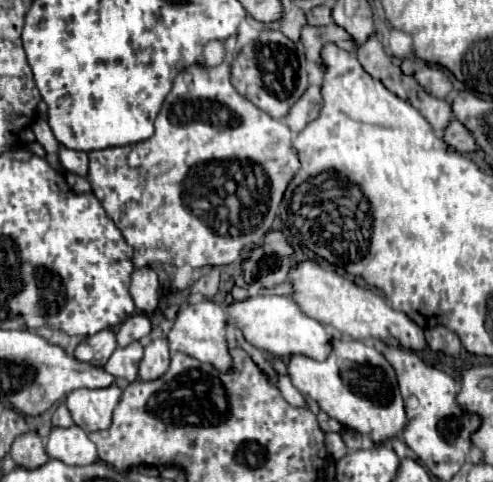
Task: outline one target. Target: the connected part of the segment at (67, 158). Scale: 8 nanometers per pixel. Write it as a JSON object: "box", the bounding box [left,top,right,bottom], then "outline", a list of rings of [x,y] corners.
{"box":[59,147,89,177],"outline":[[[61,147],[59,149],[59,159],[61,159],[63,167],[71,173],[77,173],[77,175],[85,177],[87,171],[89,171],[89,157],[87,157],[85,151],[71,151],[71,149]]]}

